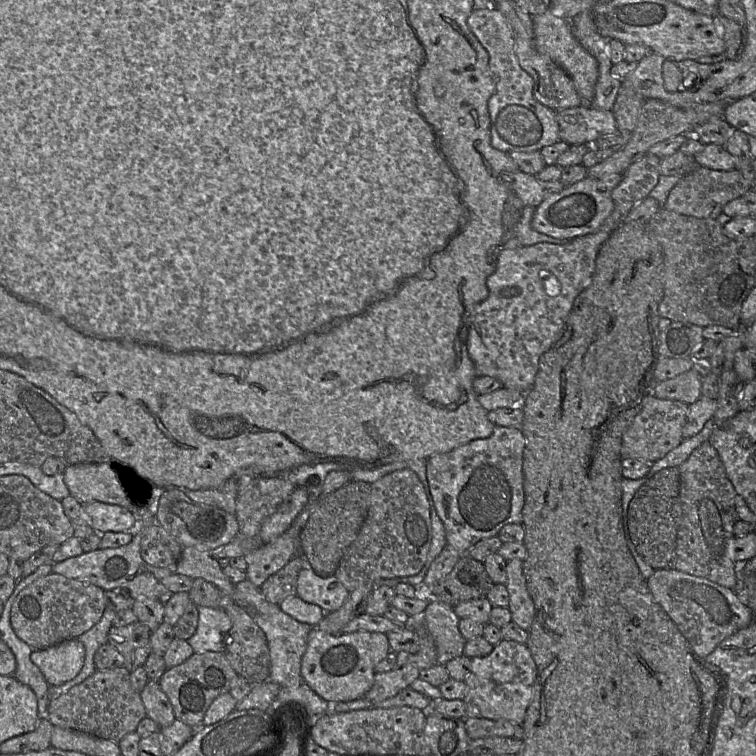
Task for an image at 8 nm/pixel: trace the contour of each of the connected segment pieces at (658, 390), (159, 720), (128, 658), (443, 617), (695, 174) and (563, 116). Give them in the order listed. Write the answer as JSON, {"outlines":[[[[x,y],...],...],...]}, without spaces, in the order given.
{"outlines":[[[[695,367],[673,379],[658,382],[650,394],[658,399],[678,400],[688,405],[702,396],[702,375],[704,369]]],[[[149,679],[140,697],[146,709],[148,718],[154,720],[160,728],[171,725],[175,720],[173,706],[158,682]]],[[[140,622],[123,627],[112,626],[107,643],[114,646],[124,657],[124,667],[132,672],[144,666],[149,654],[151,630]]],[[[430,596],[428,601],[423,612],[423,622],[436,645],[437,664],[445,665],[464,654],[466,640],[460,633],[460,618],[453,608]]],[[[696,166],[689,173],[681,176],[670,191],[663,208],[678,214],[703,219],[716,219],[722,214],[723,207],[750,190],[750,183],[738,169],[730,171],[712,170]]],[[[590,105],[556,111],[559,139],[569,145],[592,145],[600,137],[617,133],[617,124],[611,110]]]]}

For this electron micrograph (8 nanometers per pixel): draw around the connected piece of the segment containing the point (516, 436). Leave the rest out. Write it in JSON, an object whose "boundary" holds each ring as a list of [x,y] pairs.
{"boundary":[[[495,425],[493,433],[485,439],[473,440],[450,452],[430,456],[426,460],[426,474],[436,511],[446,532],[447,544],[462,556],[477,542],[497,536],[507,524],[521,524],[525,503],[523,488],[523,453],[525,437],[516,427]]]}

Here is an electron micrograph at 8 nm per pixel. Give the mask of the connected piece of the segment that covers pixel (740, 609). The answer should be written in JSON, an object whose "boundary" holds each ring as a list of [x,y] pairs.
{"boundary":[[[656,569],[646,582],[654,600],[676,624],[700,659],[704,659],[724,639],[749,626],[753,621],[753,611],[732,589],[706,578],[675,569]]]}

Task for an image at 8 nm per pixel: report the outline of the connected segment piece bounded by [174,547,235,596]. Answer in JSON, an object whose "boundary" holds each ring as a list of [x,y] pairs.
{"boundary":[[[183,547],[181,556],[176,562],[175,573],[193,579],[201,578],[215,585],[222,595],[231,596],[234,585],[223,573],[222,566],[210,552],[194,547]]]}

